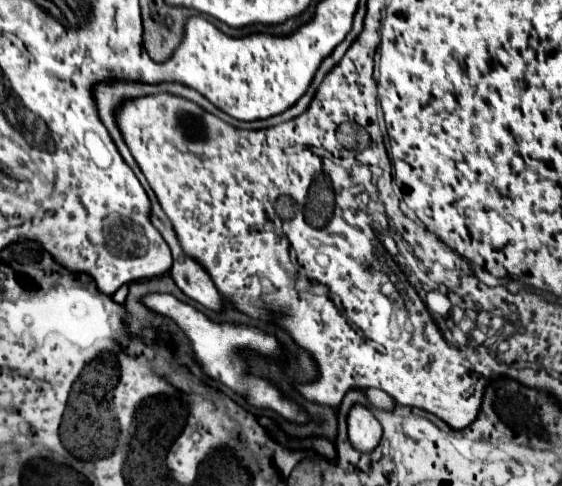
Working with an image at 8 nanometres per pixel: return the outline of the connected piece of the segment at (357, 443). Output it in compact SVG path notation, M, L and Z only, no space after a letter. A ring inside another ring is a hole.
M354 405L348 415L348 441L362 453L372 453L382 439L382 427L366 405Z

